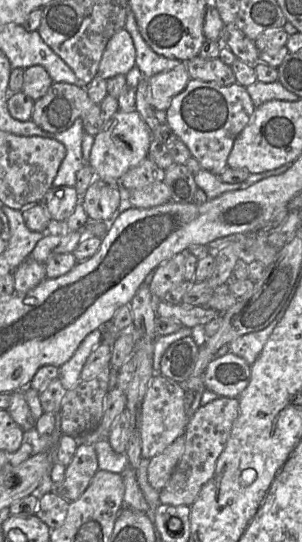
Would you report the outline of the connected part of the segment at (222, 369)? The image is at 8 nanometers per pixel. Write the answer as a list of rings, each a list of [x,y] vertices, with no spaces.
[[[228,352],[212,360],[204,374],[206,390],[219,397],[238,398],[249,384],[251,365],[243,358]]]

